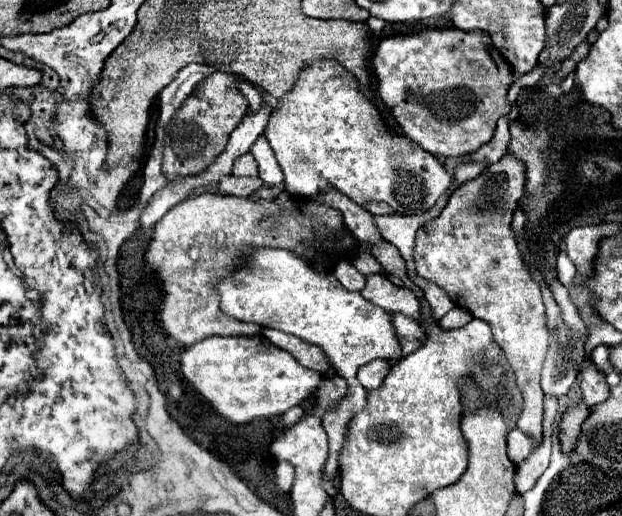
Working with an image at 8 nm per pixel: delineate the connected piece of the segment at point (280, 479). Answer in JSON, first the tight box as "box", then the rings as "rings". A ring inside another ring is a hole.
{"box":[273,461,295,491],"rings":[[[279,461],[277,467],[273,470],[273,477],[275,477],[275,483],[281,491],[289,491],[291,485],[293,485],[293,479],[295,479],[295,469],[291,463],[285,463],[285,461]]]}

